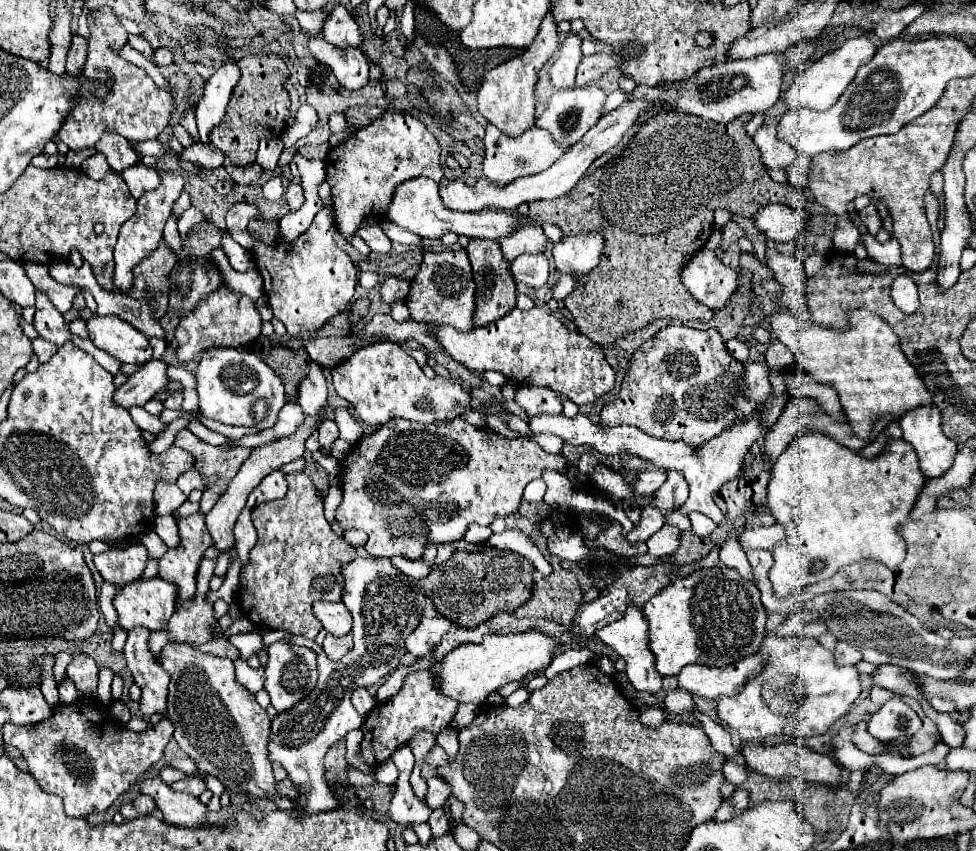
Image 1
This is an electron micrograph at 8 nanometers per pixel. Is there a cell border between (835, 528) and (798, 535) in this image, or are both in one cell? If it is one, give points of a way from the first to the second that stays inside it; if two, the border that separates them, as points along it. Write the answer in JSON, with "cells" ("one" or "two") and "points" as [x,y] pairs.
{"cells":"one","points":[[804,529]]}

